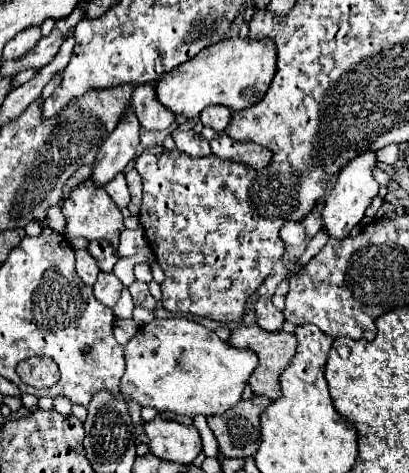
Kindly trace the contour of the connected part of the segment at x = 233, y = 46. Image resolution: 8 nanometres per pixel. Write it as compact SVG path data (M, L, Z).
M236 36L236 38L226 38L214 46L208 46L206 50L200 50L200 54L196 54L192 60L188 60L186 64L178 66L176 70L172 70L164 78L160 78L156 82L156 92L158 92L158 100L162 104L166 104L166 108L172 110L176 116L198 118L198 114L204 108L214 106L214 104L228 106L230 110L244 110L248 106L258 104L264 98L264 94L268 92L274 74L276 74L276 44L274 44L274 40Z

